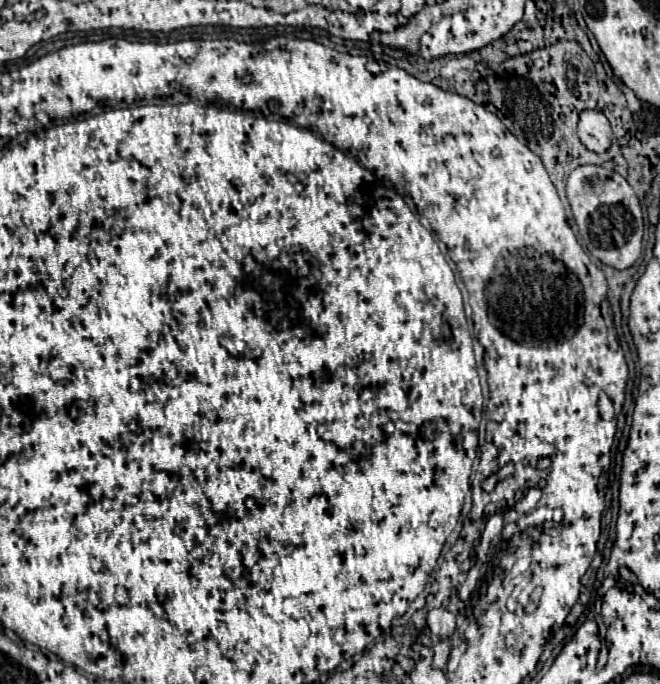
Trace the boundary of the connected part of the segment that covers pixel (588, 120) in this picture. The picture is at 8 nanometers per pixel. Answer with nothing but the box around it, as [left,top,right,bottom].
[578,109,612,153]

